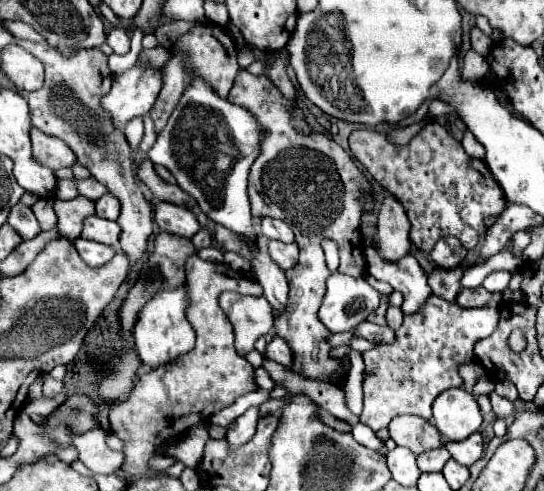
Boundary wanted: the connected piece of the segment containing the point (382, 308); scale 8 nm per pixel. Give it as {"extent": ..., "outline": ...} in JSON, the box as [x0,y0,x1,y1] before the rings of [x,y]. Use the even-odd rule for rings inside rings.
{"extent":[368,296,388,326],"outline":[[[382,296],[380,298],[380,304],[370,316],[368,316],[368,322],[374,322],[374,324],[380,324],[384,326],[386,324],[385,314],[388,309],[388,296]]]}

